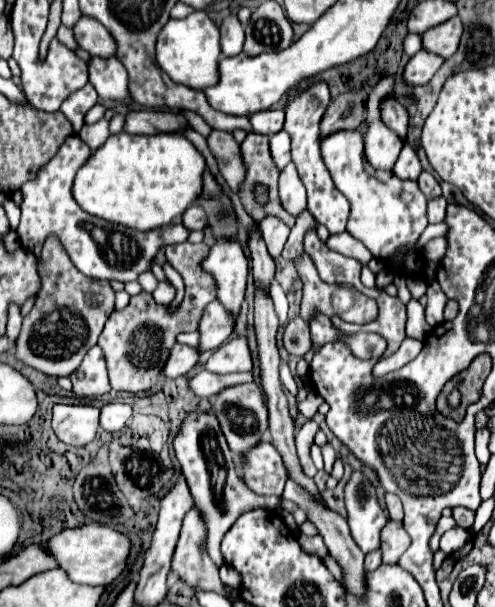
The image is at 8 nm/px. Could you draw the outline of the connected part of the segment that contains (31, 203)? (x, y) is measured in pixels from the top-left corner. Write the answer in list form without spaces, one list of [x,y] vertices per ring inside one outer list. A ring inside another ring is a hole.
[[[76,134],[68,136],[54,158],[44,164],[32,180],[22,186],[24,202],[22,202],[22,218],[18,224],[18,240],[22,248],[40,256],[44,238],[54,234],[70,260],[76,264],[80,272],[98,280],[120,280],[130,282],[136,280],[142,272],[142,232],[124,228],[120,224],[112,224],[108,220],[96,218],[84,212],[72,196],[72,184],[78,170],[92,156],[92,148],[84,144]]]

